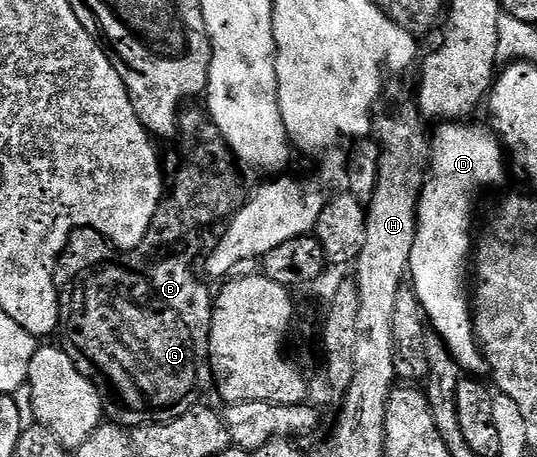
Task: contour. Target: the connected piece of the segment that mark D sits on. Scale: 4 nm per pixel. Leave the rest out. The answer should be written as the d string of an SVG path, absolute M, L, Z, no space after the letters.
M446 121L439 127L432 135L430 170L418 202L418 228L408 279L433 334L442 339L461 370L482 373L478 371L485 372L488 364L474 336L472 295L468 290L468 268L472 263L470 218L474 215L474 198L485 187L498 187L505 181L508 159L489 126L477 127L474 121Z

